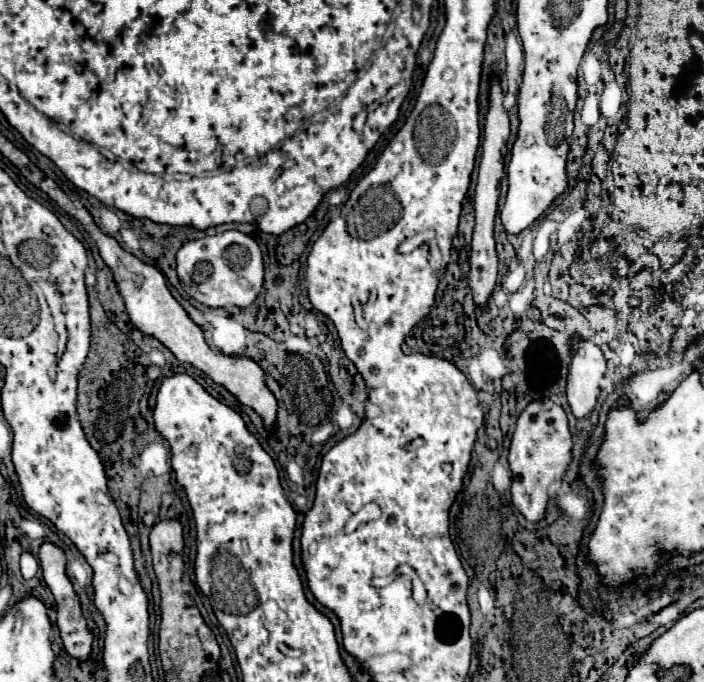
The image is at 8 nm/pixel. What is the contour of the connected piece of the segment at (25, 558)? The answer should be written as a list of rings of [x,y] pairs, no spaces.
[[[29,551],[21,553],[21,571],[23,575],[35,575],[39,569],[39,561],[35,555],[31,555]]]

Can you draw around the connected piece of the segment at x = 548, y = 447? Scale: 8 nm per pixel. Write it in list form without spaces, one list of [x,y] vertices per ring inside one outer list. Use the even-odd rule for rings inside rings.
[[[551,399],[529,403],[517,419],[509,449],[509,465],[513,471],[513,505],[529,523],[539,523],[545,517],[549,503],[549,485],[565,477],[565,471],[571,461],[571,449],[573,437],[563,407],[559,403],[553,403]]]

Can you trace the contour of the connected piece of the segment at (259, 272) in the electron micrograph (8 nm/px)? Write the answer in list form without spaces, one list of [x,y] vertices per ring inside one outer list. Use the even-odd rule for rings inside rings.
[[[225,231],[221,235],[207,235],[195,241],[187,241],[177,251],[177,275],[183,283],[183,287],[189,291],[191,297],[195,297],[199,303],[209,307],[225,307],[229,303],[247,307],[255,301],[263,287],[263,255],[259,245],[241,231]]]

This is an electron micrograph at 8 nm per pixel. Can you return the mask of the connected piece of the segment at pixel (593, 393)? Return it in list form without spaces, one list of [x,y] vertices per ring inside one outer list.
[[[573,341],[575,349],[573,361],[569,365],[567,379],[567,399],[571,411],[577,419],[587,419],[599,399],[599,381],[607,371],[607,361],[603,351],[591,341]]]

